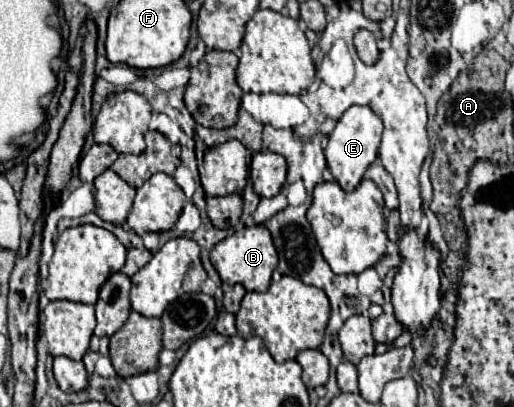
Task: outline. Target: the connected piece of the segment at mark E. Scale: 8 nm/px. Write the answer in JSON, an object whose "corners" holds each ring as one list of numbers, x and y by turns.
{"corners":[[355,105,351,109,347,109,345,115,337,121,337,127,329,135,329,141,327,141,327,147,325,147,325,159,327,159,329,171,333,173,335,181,339,183,339,187,343,191,349,193,361,183,363,173,377,159,381,135,383,135,383,123,369,107]]}

